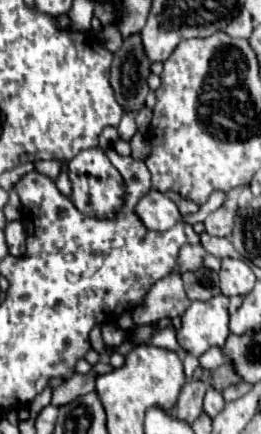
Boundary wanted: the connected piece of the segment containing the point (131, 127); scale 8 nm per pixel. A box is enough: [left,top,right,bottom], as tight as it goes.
[118,111,136,141]

